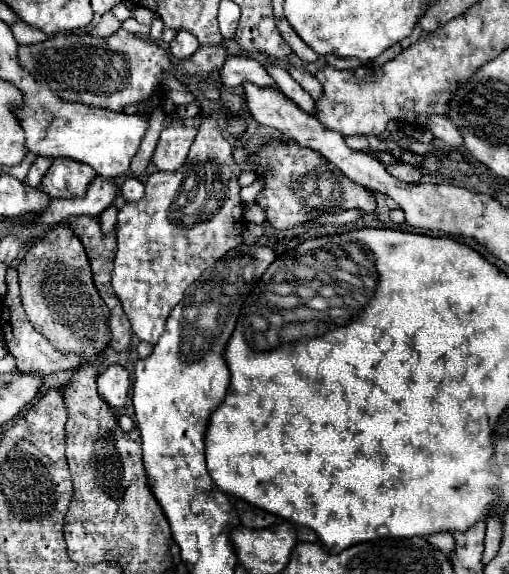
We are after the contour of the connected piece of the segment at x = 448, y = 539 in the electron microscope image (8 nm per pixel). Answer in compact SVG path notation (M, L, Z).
M441 531L441 533L433 533L433 535L427 535L429 543L431 545L437 545L437 549L445 551L447 557L453 555L453 535L449 531Z

